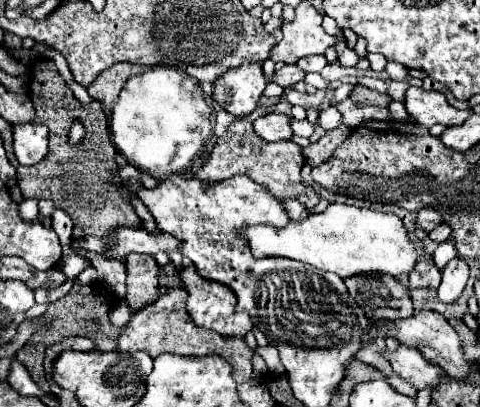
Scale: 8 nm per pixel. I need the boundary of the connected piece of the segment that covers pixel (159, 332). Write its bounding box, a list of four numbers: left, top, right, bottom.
[117,289,253,385]

